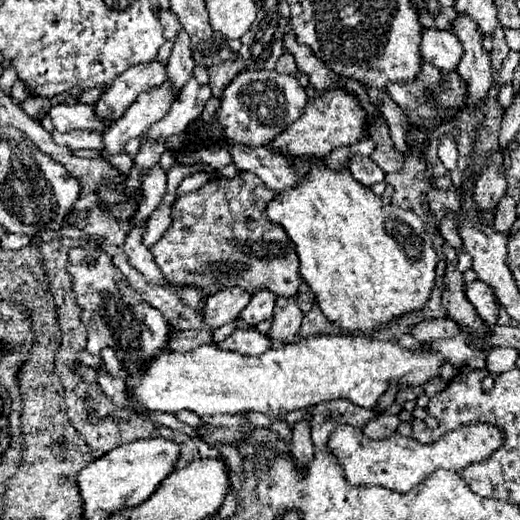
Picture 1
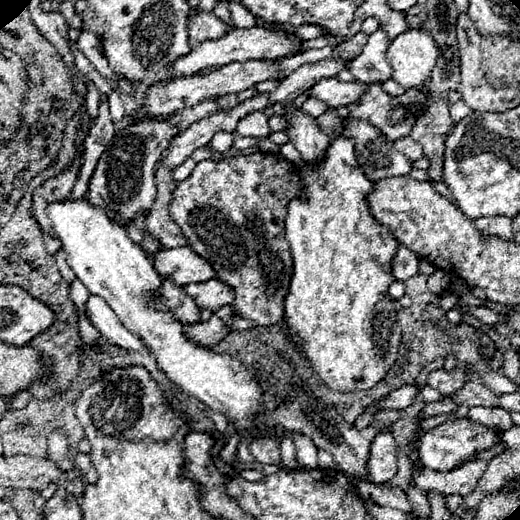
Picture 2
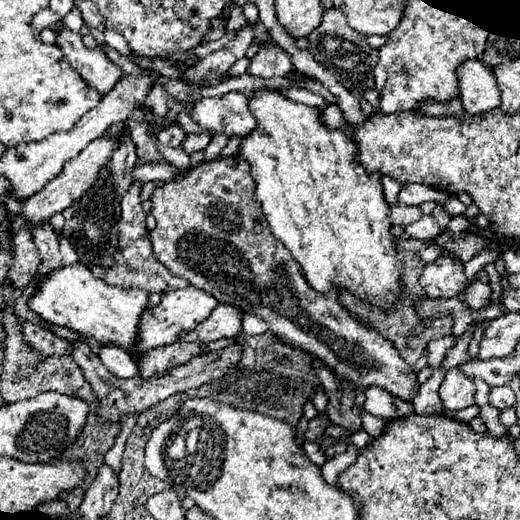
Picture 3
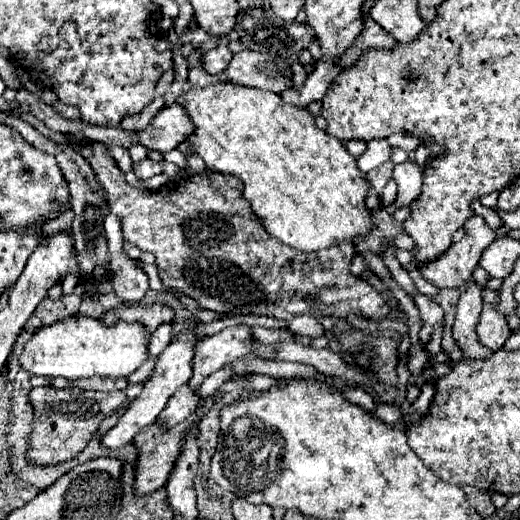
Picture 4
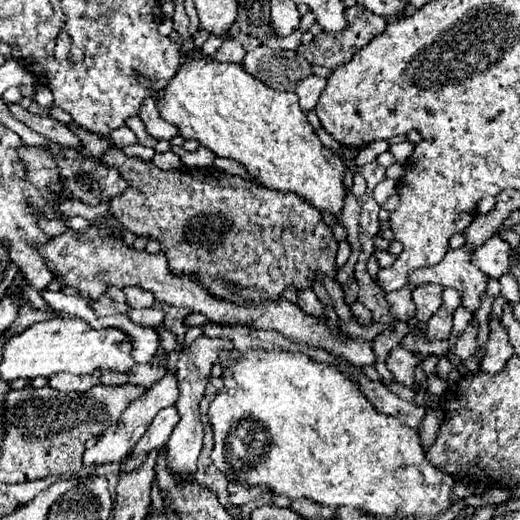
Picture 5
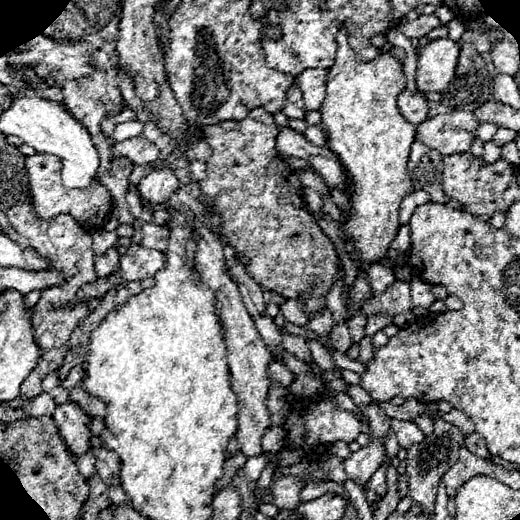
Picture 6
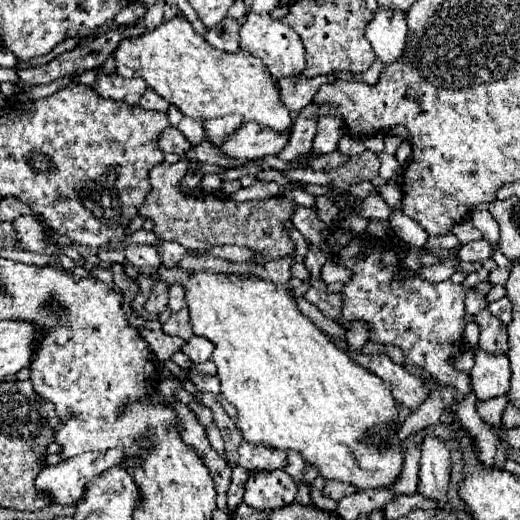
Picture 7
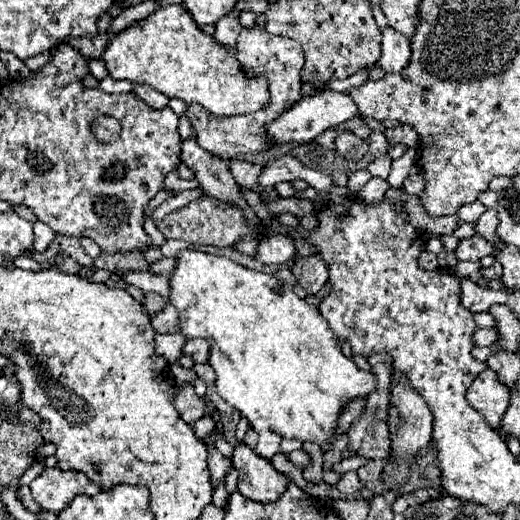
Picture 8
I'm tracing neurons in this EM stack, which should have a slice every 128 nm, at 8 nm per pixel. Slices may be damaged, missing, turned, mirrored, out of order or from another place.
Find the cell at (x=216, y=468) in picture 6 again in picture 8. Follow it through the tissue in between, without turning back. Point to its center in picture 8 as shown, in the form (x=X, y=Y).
(x=275, y=360)

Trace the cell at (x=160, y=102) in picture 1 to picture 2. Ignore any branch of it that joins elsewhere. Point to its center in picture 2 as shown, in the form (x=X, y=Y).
(x=167, y=99)

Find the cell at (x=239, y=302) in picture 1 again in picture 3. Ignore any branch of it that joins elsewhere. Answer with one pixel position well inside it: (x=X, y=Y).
(x=180, y=311)

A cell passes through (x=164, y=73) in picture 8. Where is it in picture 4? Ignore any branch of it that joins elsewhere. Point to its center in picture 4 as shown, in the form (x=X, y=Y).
(x=302, y=183)

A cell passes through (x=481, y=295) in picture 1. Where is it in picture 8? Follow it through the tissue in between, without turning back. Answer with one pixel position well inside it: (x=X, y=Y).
(x=491, y=398)

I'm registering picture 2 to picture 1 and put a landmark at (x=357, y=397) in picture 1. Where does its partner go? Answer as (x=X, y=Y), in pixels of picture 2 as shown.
(x=230, y=428)

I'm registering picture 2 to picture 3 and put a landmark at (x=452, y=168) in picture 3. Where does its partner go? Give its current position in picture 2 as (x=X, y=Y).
(x=473, y=265)

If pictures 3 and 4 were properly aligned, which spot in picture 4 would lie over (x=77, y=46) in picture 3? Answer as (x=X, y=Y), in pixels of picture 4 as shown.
(x=19, y=115)

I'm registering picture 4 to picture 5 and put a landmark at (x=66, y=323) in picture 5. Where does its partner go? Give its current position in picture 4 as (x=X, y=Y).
(x=70, y=321)

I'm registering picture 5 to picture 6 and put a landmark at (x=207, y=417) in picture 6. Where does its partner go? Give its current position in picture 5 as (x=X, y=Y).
(x=347, y=393)

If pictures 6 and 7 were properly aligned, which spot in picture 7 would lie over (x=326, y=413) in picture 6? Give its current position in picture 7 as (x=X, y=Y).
(x=417, y=305)

